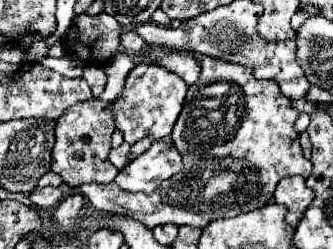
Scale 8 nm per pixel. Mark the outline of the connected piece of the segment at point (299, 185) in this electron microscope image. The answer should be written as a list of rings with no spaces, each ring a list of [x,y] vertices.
[[[286,177],[278,183],[276,191],[274,191],[274,201],[282,203],[288,207],[286,213],[286,223],[290,227],[296,227],[304,209],[308,207],[308,203],[312,201],[312,189],[306,187],[302,177]]]

